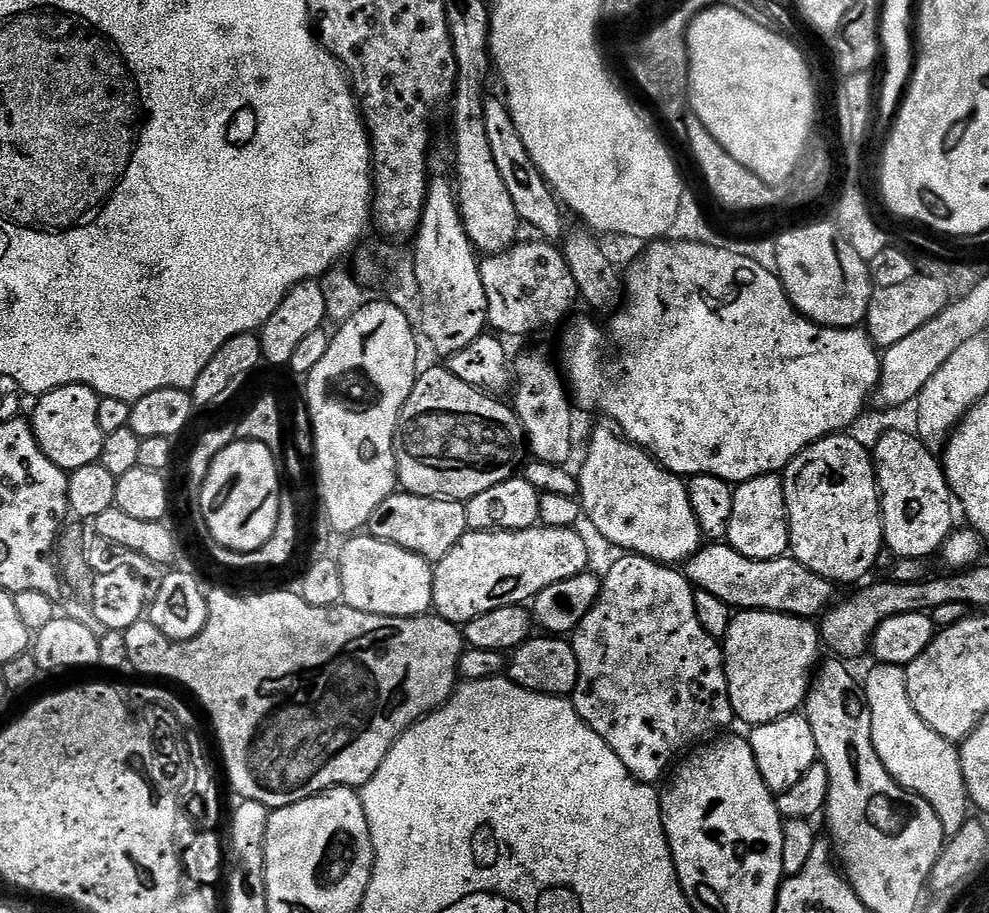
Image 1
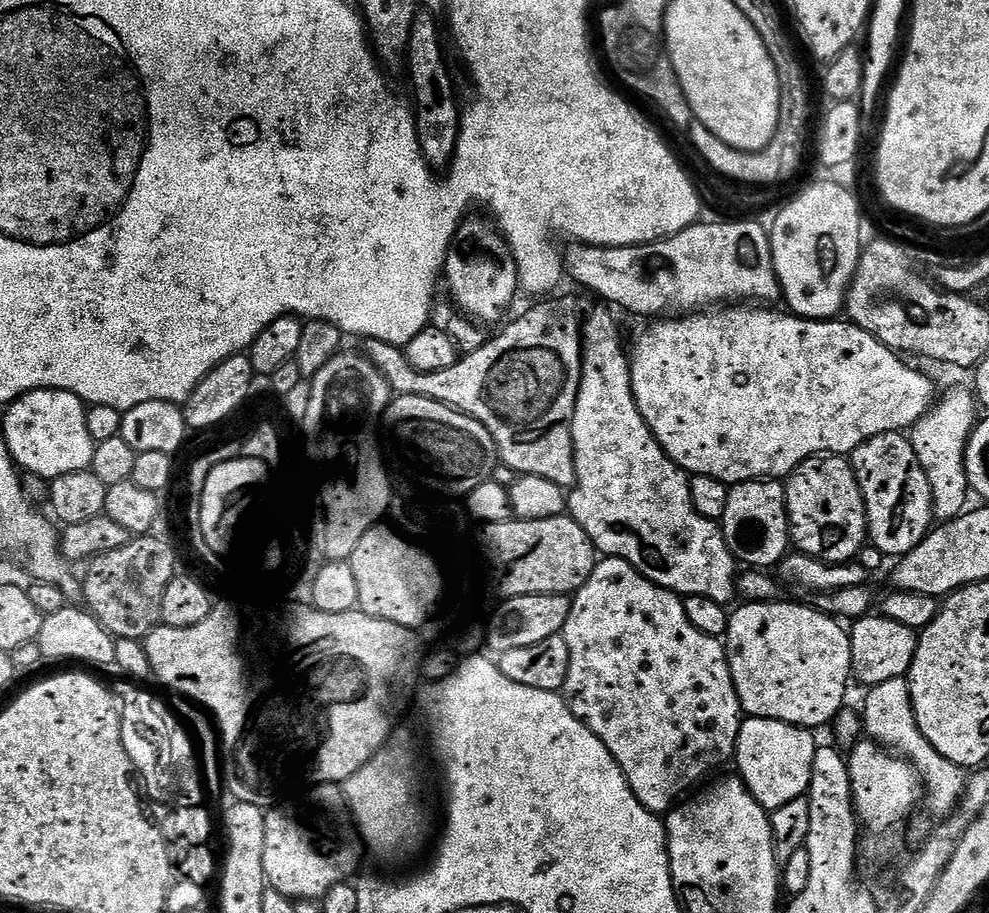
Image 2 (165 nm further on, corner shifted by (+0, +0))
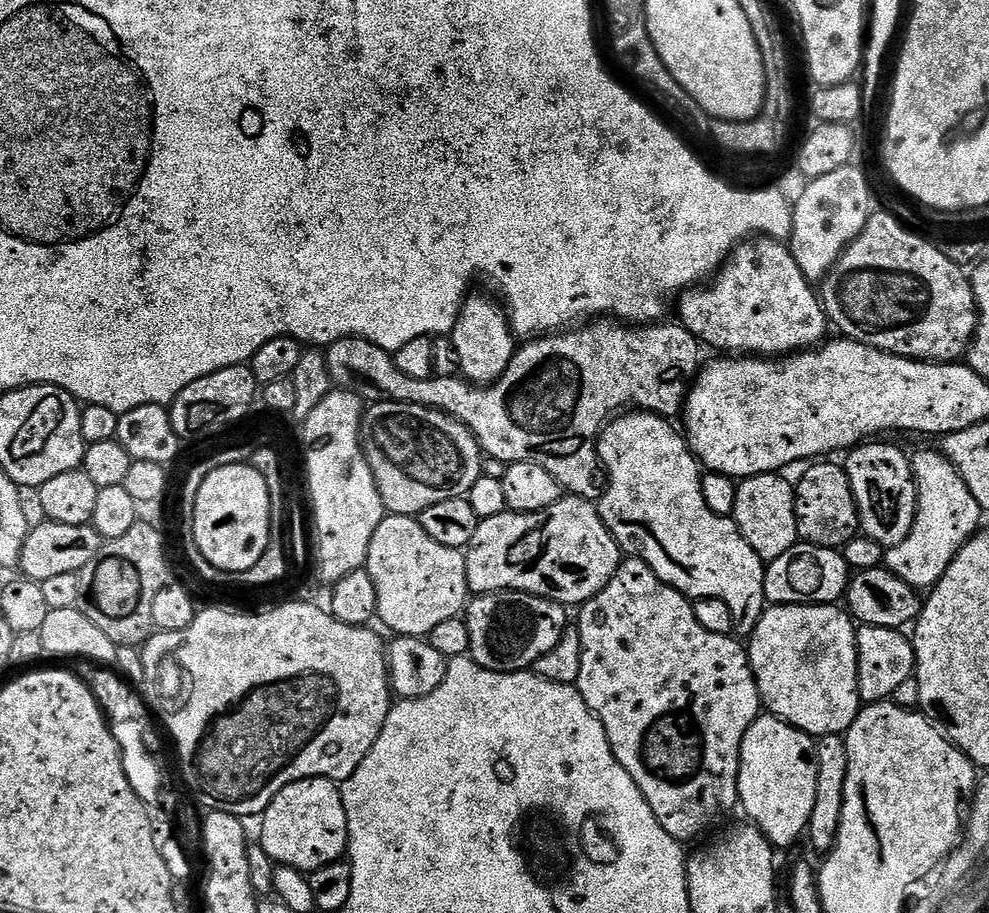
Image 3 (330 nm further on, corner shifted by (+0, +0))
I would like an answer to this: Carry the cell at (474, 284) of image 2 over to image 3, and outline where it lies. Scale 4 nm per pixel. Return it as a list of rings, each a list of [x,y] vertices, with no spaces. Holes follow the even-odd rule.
[[[469,295],[460,307],[450,333],[452,345],[458,353],[460,376],[473,386],[487,386],[502,378],[518,347],[517,337],[508,323],[507,311],[493,300],[488,296]]]

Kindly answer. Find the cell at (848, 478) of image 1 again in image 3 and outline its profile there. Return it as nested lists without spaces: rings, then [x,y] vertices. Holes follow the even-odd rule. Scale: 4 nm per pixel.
[[[816,462],[804,472],[796,489],[796,521],[801,541],[818,547],[843,549],[844,545],[861,531],[860,511],[856,509],[856,499],[848,481],[847,471],[832,462]]]

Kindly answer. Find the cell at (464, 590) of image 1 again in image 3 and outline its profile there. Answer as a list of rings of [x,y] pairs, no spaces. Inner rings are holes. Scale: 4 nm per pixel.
[[[565,495],[554,506],[541,512],[510,512],[505,510],[494,518],[481,520],[474,538],[468,543],[464,561],[468,590],[472,594],[485,592],[525,592],[541,596],[565,606],[582,606],[594,598],[614,578],[622,559],[616,539],[602,522],[599,507],[581,496]]]

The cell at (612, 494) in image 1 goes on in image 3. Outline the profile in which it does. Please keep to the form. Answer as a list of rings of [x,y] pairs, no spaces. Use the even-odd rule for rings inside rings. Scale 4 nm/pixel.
[[[628,410],[604,425],[600,439],[596,441],[603,475],[608,475],[608,488],[606,484],[598,497],[600,517],[625,557],[644,560],[663,584],[669,584],[693,601],[718,598],[726,602],[733,633],[737,637],[747,638],[752,635],[754,626],[758,626],[766,607],[763,592],[765,561],[750,550],[750,542],[742,538],[731,516],[719,516],[710,510],[710,506],[706,506],[700,481],[702,465],[692,455],[687,439],[678,428],[676,433],[672,424],[675,423],[671,419],[652,412]]]

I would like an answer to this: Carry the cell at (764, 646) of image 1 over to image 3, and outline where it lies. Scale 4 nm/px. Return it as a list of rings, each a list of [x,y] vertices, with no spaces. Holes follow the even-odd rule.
[[[835,603],[765,607],[758,626],[754,626],[752,635],[746,640],[748,661],[756,679],[761,705],[771,715],[813,738],[847,733],[862,707],[858,690],[856,629],[851,615]]]

